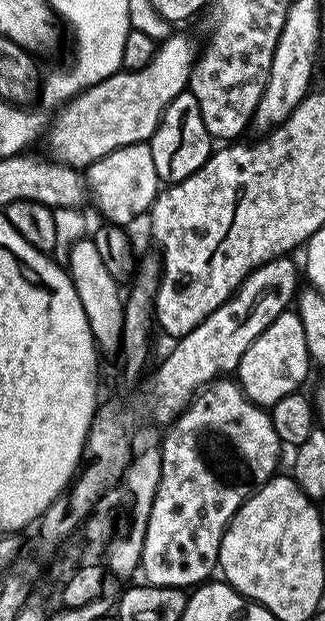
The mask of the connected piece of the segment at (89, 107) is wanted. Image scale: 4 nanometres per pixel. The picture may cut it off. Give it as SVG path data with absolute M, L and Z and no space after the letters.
M176 31L157 44L156 53L150 59L150 63L146 63L146 67L115 73L102 79L102 83L90 87L86 92L79 93L53 116L57 116L53 121L51 118L47 126L48 149L52 152L49 154L55 160L71 165L73 169L83 170L93 165L98 159L110 155L110 151L127 145L151 142L166 107L178 94L188 89L188 80L192 74L192 66L196 64L197 56L197 46L192 46L192 41L186 34Z

